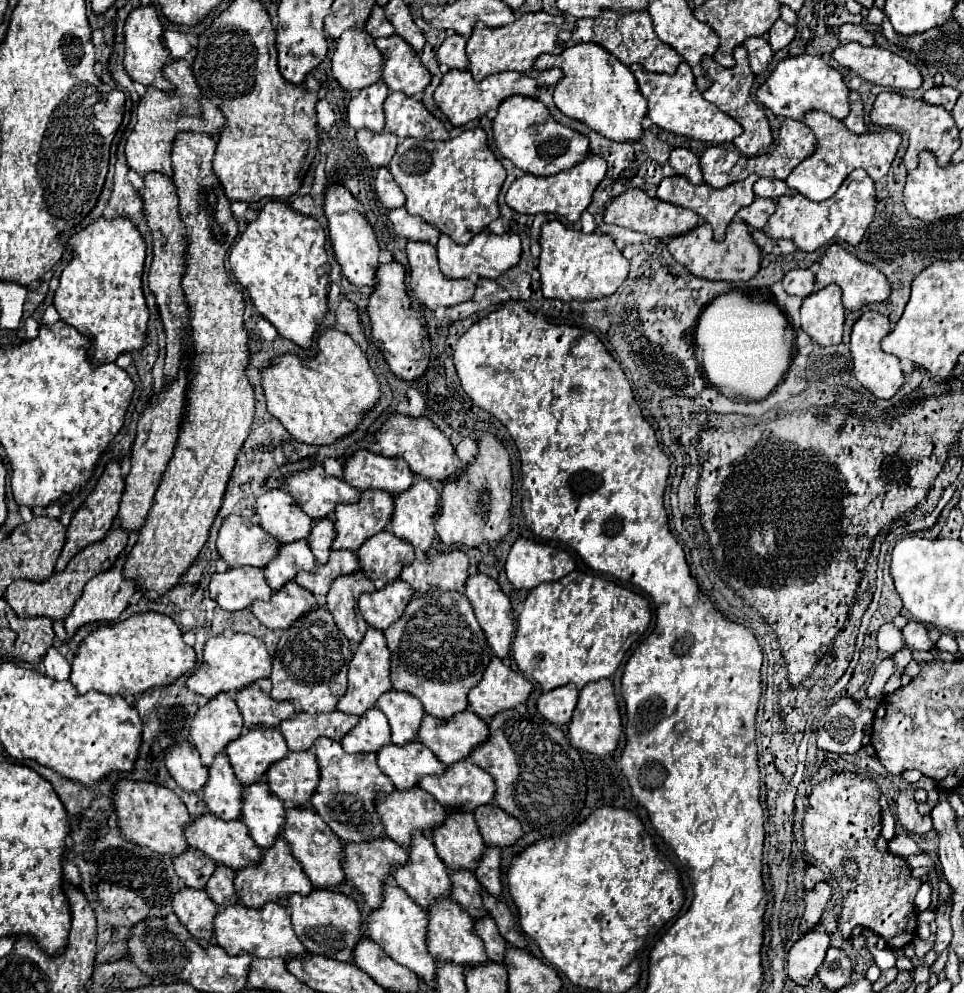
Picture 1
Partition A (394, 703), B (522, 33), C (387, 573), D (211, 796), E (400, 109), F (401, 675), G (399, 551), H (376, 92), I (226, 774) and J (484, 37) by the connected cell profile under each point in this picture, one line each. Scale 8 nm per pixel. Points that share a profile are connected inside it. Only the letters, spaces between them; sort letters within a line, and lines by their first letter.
A
B J
C G
D I
E
F
H

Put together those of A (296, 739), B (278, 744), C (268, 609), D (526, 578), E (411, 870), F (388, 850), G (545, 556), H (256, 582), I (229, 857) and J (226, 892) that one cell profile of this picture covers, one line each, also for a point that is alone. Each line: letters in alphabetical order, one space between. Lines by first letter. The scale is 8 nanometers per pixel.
A
B
C
D G
E
F
H
I
J

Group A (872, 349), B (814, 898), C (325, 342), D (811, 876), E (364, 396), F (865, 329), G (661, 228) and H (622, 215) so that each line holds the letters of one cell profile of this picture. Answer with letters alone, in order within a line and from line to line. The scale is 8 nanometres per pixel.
A F
B
C E
D
G H

